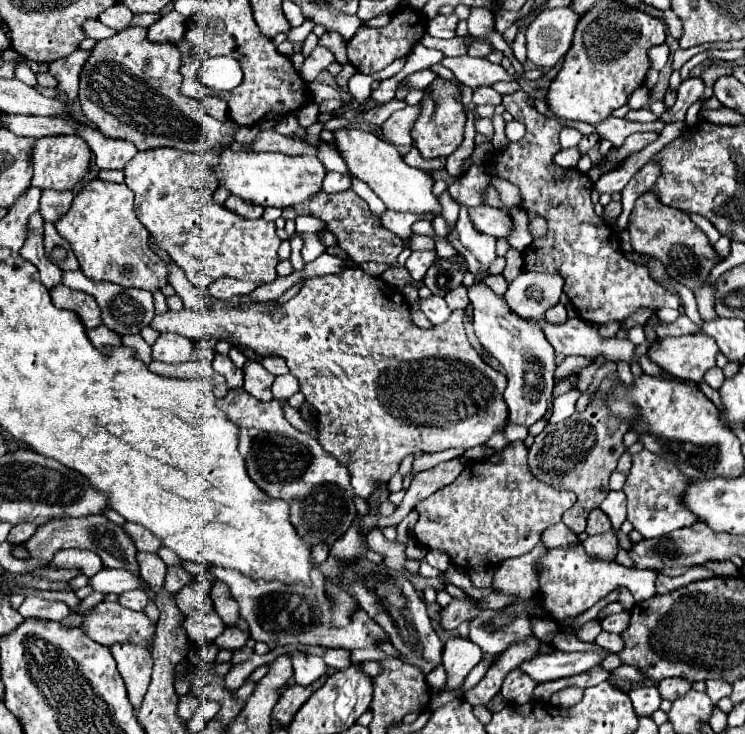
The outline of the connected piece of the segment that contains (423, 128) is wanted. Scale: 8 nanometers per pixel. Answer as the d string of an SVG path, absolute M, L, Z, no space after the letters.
M436 76L436 80L426 86L424 96L418 104L420 114L412 126L412 140L414 146L420 150L424 158L438 158L438 156L450 156L464 140L464 126L466 126L466 110L460 102L460 82L458 80L446 80L442 76Z

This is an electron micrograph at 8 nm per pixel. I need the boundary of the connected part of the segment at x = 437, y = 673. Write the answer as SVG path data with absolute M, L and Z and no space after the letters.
M442 665L433 669L433 671L427 676L427 682L434 690L443 688L447 682L447 674Z

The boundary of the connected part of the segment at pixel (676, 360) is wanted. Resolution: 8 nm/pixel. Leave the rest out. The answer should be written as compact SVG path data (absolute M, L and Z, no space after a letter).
M698 332L698 336L660 338L648 348L648 358L664 372L676 378L700 382L704 372L716 366L718 344L712 336Z

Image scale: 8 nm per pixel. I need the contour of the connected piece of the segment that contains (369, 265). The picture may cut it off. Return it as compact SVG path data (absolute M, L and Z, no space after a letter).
M366 262L361 264L360 268L372 277L380 277L390 267L384 263Z

